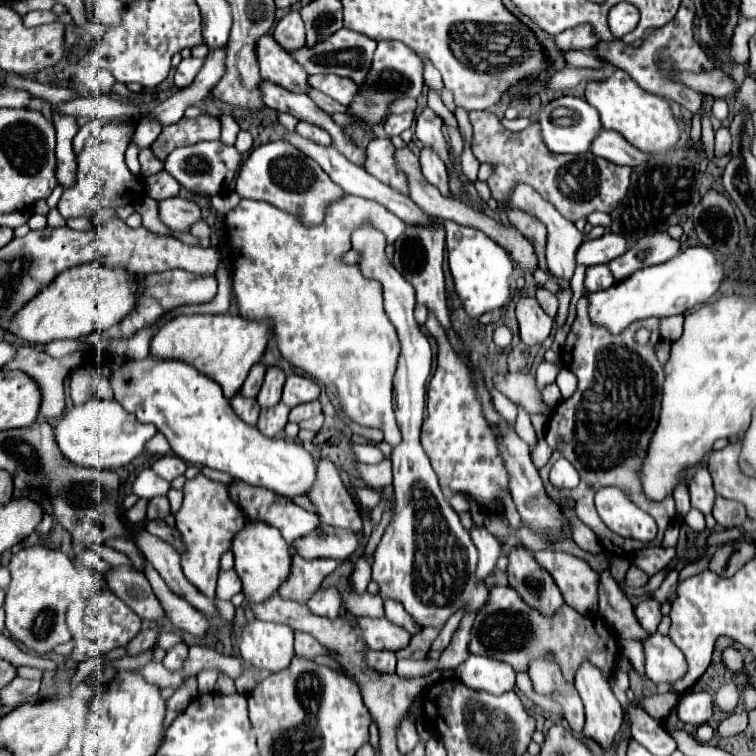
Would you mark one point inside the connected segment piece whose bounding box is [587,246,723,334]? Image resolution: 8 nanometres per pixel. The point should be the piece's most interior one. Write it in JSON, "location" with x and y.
{"location":[692,277]}

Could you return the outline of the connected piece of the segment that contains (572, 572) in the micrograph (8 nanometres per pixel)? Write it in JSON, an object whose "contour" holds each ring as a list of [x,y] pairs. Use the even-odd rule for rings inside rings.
{"contour":[[[533,552],[535,560],[555,578],[565,602],[582,615],[598,610],[599,575],[586,561],[563,552]]]}

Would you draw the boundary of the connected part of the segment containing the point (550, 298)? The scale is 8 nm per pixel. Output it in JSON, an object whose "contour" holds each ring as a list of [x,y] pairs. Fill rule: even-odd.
{"contour":[[[539,288],[537,290],[537,302],[541,304],[541,308],[549,314],[549,316],[555,316],[557,314],[557,298],[553,292],[545,290],[545,288]]]}

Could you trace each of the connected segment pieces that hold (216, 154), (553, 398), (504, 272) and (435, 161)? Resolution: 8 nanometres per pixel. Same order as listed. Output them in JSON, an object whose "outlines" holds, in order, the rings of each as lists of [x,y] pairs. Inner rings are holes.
{"outlines":[[[[213,140],[213,142],[199,142],[199,144],[191,144],[191,146],[183,146],[183,148],[175,148],[175,152],[171,152],[165,160],[165,170],[185,188],[199,192],[199,194],[207,194],[207,196],[215,196],[221,190],[229,188],[229,184],[235,180],[237,170],[241,166],[241,154],[235,150],[235,146],[227,146],[221,140]]],[[[547,384],[543,388],[543,400],[549,404],[549,406],[557,406],[561,402],[561,392],[557,388],[557,384]]],[[[445,220],[445,232],[447,232],[449,270],[465,314],[471,318],[479,318],[485,312],[501,308],[509,300],[509,286],[513,272],[507,252],[483,232],[455,224],[451,220]]],[[[423,148],[421,150],[421,170],[423,170],[423,176],[439,188],[439,192],[443,192],[443,196],[451,196],[449,192],[449,176],[447,176],[447,168],[445,164],[441,162],[441,158],[431,150],[431,148]]]]}

